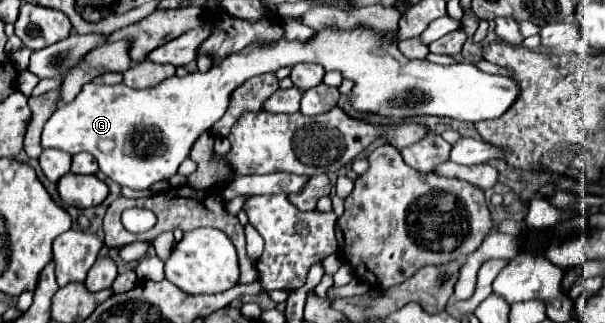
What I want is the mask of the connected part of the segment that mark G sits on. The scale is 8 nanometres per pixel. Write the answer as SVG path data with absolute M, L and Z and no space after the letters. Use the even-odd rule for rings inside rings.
M325 27L325 29L317 31L317 35L313 35L311 41L307 39L307 43L287 41L287 39L277 39L277 41L263 43L263 45L251 43L245 49L227 55L227 59L211 65L211 69L205 73L193 71L193 73L187 73L185 77L173 75L171 79L167 79L163 83L149 87L149 89L141 89L141 91L129 89L123 83L113 85L113 87L87 83L71 103L61 105L49 117L49 121L45 123L43 133L41 133L41 147L43 149L61 149L71 155L87 151L97 159L99 169L109 179L117 181L123 187L149 189L153 183L165 181L177 173L177 167L181 165L181 161L189 157L189 149L193 147L195 139L201 133L209 131L209 127L225 115L231 93L237 87L241 87L247 79L251 79L255 75L275 73L281 67L295 67L297 63L319 63L321 67L325 67L325 71L339 71L343 75L343 79L351 79L355 83L353 91L349 95L349 103L355 111L375 113L375 115L391 117L391 119L407 119L407 117L415 117L415 115L437 115L437 117L449 117L449 119L457 119L457 121L477 123L483 119L501 117L519 95L517 83L505 75L487 75L487 73L479 71L473 63L457 63L457 65L443 67L443 65L433 65L427 59L425 61L407 59L399 51L397 43L399 43L397 31L375 33L369 27L355 27L351 31ZM143 129L159 131L159 137L157 137L159 145L157 145L157 151L151 155L137 155L135 147L133 147L133 135Z

